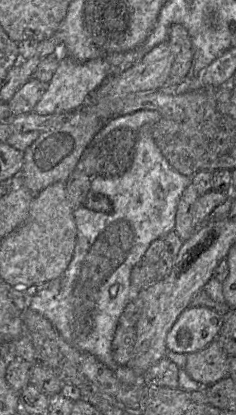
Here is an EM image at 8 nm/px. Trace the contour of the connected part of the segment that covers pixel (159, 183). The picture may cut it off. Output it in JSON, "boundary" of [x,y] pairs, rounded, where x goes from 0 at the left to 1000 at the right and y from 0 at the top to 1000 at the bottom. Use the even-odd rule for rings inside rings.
{"boundary":[[[581,265],[521,280],[479,282],[403,325],[381,352],[411,352],[462,320],[492,311],[585,313],[559,393],[513,424],[436,427],[407,422],[386,429],[386,460],[453,472],[475,489],[475,508],[462,513],[407,511],[356,496],[314,506],[326,566],[305,627],[254,667],[216,677],[199,696],[165,701],[136,716],[123,737],[127,745],[203,769],[297,831],[339,846],[398,855],[445,877],[525,928],[593,925],[597,913],[597,906],[585,906],[542,882],[496,877],[470,851],[470,829],[504,783],[508,761],[564,716],[551,682],[555,651],[610,619],[619,602],[653,578],[695,573],[737,554],[754,487],[788,451],[809,441],[809,427],[771,422],[725,402],[644,333],[636,304],[682,284],[678,272],[657,265]]]}

